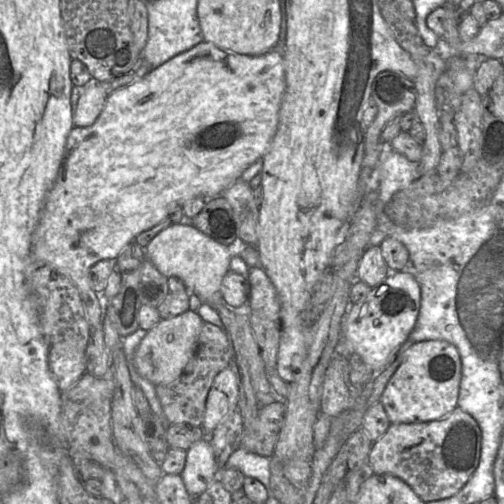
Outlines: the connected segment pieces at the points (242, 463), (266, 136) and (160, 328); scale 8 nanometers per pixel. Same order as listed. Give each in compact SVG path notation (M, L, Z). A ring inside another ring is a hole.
M238 447L229 457L223 468L237 469L245 477L260 481L267 488L270 483L270 458L257 455Z
M201 42L180 53L155 69L151 69L140 80L120 88L108 95L105 107L96 122L86 128L72 128L67 138L66 151L58 178L48 193L32 238L31 252L37 264L54 267L66 275L78 289L87 321L90 327L103 320L103 297L96 293L90 284L89 270L102 259L115 260L124 247L135 237L167 218L176 208L180 208L191 198L201 196L205 199L220 196L231 186L242 172L268 151L277 131L279 111L285 90L285 71L283 51L274 48L266 54L249 56L218 48L212 43Z
M188 310L170 319L163 319L147 331L133 356L133 365L153 385L164 385L179 378L195 356L203 320L197 311Z

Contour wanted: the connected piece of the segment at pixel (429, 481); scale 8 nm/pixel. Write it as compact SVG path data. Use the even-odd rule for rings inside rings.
M457 406L448 416L440 420L411 424L392 424L385 434L372 443L368 457L374 474L388 474L400 478L425 503L455 495L476 470L481 451L481 429L477 421Z

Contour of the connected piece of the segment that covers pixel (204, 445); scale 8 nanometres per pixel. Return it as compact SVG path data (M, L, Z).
M208 438L195 442L186 452L185 466L180 476L187 492L197 497L216 479L219 466Z

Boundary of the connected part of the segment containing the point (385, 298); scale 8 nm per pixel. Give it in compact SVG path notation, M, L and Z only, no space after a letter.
M407 270L391 272L363 300L350 305L342 322L342 335L354 355L374 372L409 338L418 320L420 305L421 288L413 273Z

